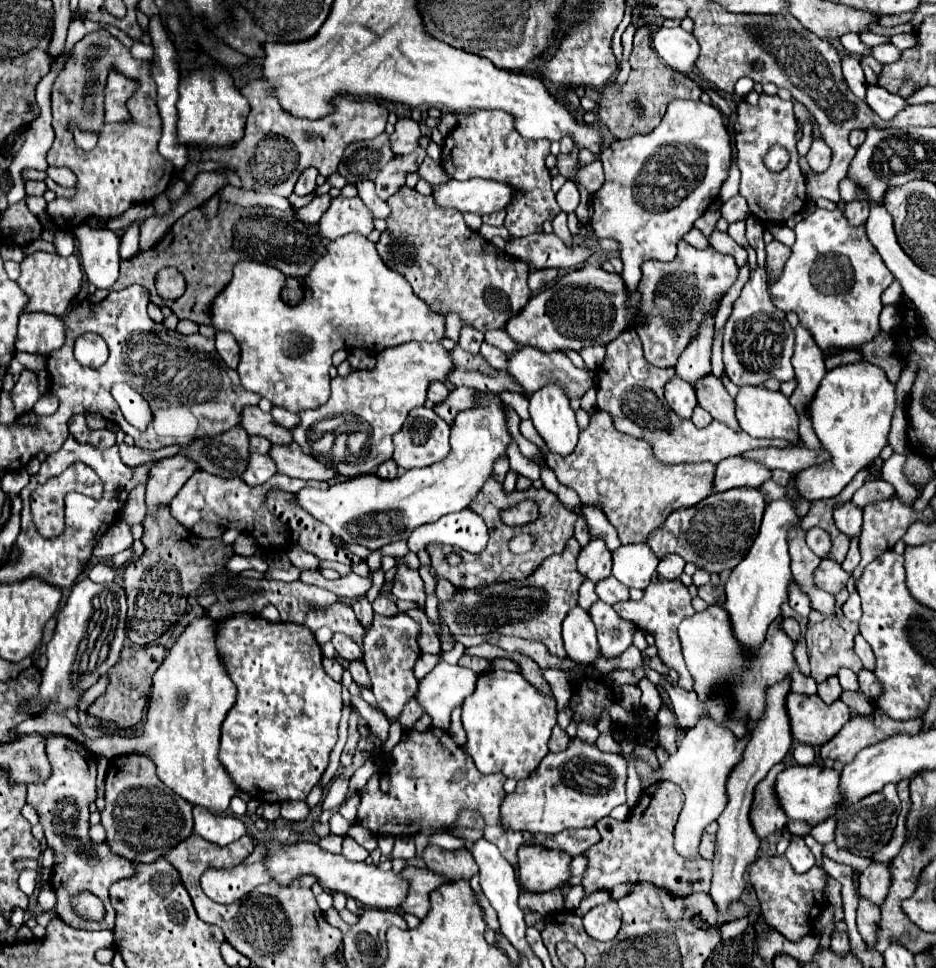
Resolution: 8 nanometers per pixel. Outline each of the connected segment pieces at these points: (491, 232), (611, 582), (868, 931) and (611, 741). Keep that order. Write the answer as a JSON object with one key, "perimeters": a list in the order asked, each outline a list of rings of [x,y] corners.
{"perimeters":[[[[482,224],[479,234],[485,238],[486,240],[491,240],[495,236],[502,237],[505,241],[512,238],[512,236],[509,234],[508,230],[504,227],[494,227],[487,224]]],[[[609,576],[607,580],[597,582],[595,592],[607,604],[615,604],[615,602],[621,602],[621,600],[629,600],[629,588],[625,584],[619,584],[619,580],[615,580],[615,576]]],[[[861,896],[857,910],[857,928],[867,944],[875,944],[875,936],[879,934],[879,906],[867,902]]],[[[601,734],[595,746],[599,750],[603,750],[603,752],[617,752],[617,754],[621,754],[621,744],[611,734]]]]}

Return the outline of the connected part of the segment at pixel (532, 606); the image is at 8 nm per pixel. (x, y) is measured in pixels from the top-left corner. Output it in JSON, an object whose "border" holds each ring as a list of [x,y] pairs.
{"border":[[[569,540],[563,554],[549,556],[543,564],[523,582],[511,580],[493,586],[483,586],[475,590],[459,590],[455,600],[439,602],[439,616],[449,624],[453,634],[503,634],[503,636],[519,636],[527,640],[543,642],[551,654],[565,656],[563,640],[561,640],[561,622],[571,608],[577,606],[577,588],[585,580],[577,572],[577,556],[581,546],[577,540]]]}

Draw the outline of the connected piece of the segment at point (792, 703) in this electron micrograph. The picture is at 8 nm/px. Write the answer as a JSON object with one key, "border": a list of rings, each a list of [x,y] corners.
{"border":[[[789,694],[785,708],[787,708],[789,722],[791,722],[793,740],[801,742],[801,744],[809,744],[809,746],[823,746],[851,720],[851,712],[841,700],[837,700],[833,704],[825,704],[819,696],[803,698],[799,694]]]}

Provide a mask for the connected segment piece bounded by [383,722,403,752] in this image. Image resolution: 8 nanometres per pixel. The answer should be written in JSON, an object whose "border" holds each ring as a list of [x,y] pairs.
{"border":[[[393,722],[393,724],[391,724],[391,730],[389,730],[389,738],[387,738],[387,742],[383,744],[383,750],[385,750],[385,752],[389,752],[389,750],[399,742],[401,732],[403,732],[401,722]]]}

